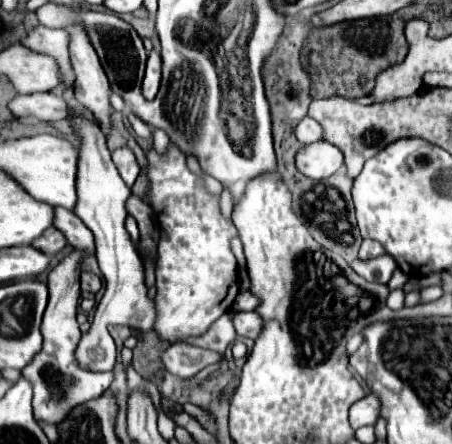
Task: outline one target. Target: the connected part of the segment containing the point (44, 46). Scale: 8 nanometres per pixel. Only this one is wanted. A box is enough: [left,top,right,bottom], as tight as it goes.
[23,26,75,84]

